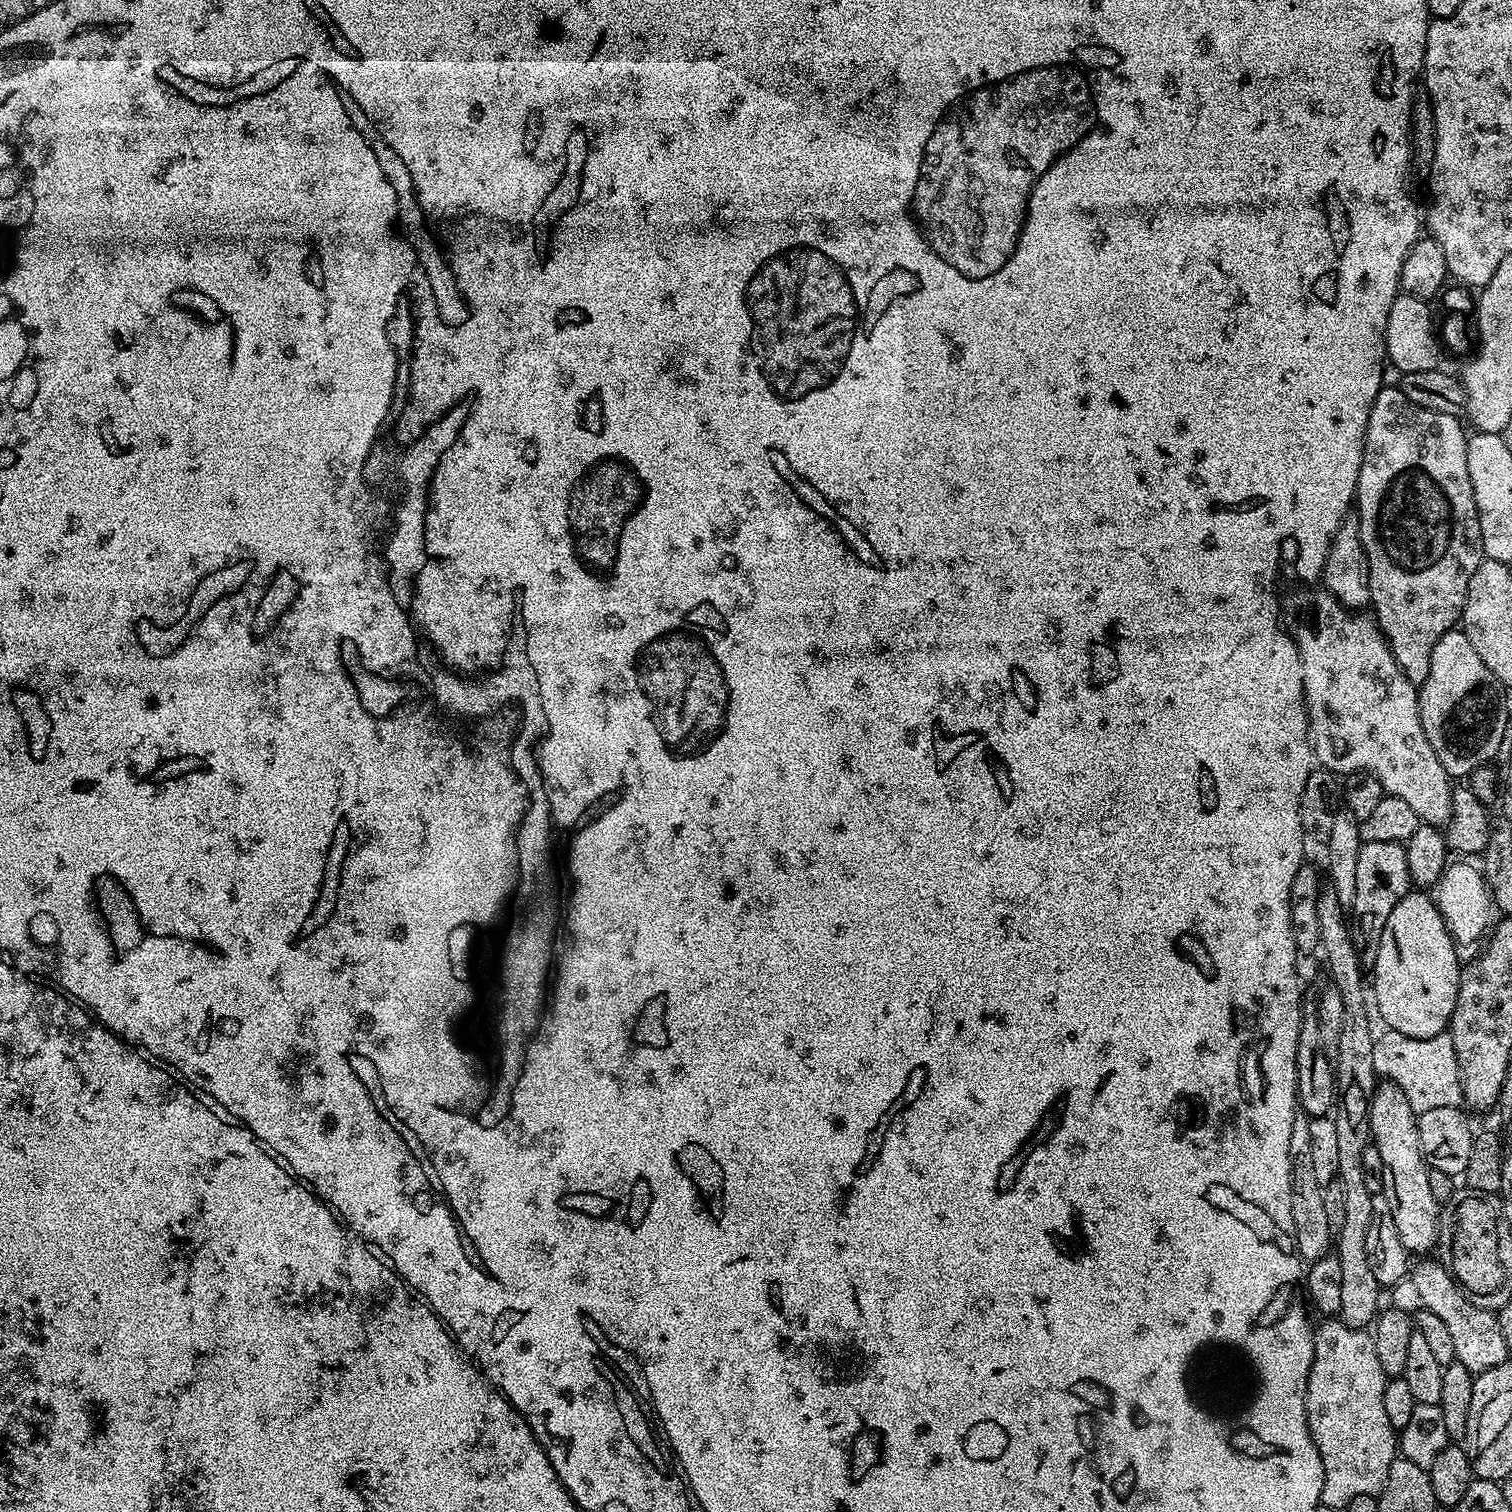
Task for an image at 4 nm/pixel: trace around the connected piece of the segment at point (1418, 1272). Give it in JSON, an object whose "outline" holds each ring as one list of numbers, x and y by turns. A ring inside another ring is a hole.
{"outline":[[1420,1258,1411,1265,1410,1281,1416,1296,1421,1300,1423,1311,1434,1314,1442,1321,1454,1338,1454,1354,1456,1363,1466,1366,1473,1374,1479,1374,1498,1366,1509,1359,1506,1341,1502,1338,1502,1330,1498,1330,1496,1312,1487,1308,1474,1306,1467,1296,1460,1291,1456,1279,1439,1259]]}

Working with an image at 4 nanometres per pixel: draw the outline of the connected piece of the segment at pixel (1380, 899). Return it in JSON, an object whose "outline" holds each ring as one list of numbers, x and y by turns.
{"outline":[[1361,843,1354,881,1354,898,1350,909,1352,939,1356,941,1357,945,1364,946,1364,943,1368,943,1369,946,1375,946,1381,943,1386,918,1390,918,1394,906,1398,906,1398,902,1402,902,1402,898,1408,896,1412,887,1410,866,1407,865,1407,850,1404,844]]}

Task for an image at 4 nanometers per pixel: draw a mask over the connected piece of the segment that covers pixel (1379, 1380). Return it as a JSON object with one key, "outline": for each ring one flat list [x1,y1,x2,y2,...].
{"outline":[[1332,1318,1314,1332,1314,1358,1308,1375,1306,1394,1306,1418,1314,1446,1322,1458,1324,1485,1320,1495,1321,1504,1334,1510,1343,1510,1359,1496,1379,1497,1390,1466,1398,1456,1398,1432,1390,1426,1386,1409,1382,1403,1382,1390,1386,1377,1374,1351,1371,1331,1363,1328,1348,1328,1339,1319]]}

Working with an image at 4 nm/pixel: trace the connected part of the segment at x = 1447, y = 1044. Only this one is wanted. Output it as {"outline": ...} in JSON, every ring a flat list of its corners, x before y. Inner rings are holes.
{"outline":[[1384,1030,1374,1042,1374,1070,1377,1077,1398,1086,1398,1090,1406,1094,1406,1102,1410,1102,1417,1114,1438,1110,1438,1106,1460,1108,1464,1104,1458,1058,1447,1031,1438,1033,1434,1038,1410,1038,1406,1034]]}

